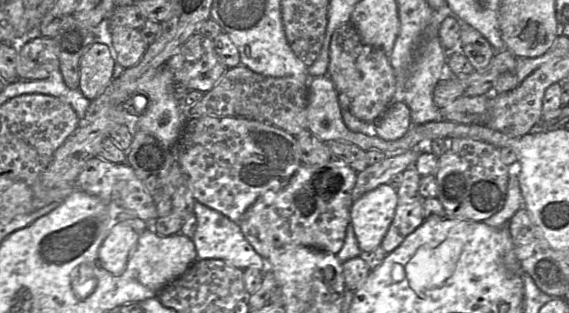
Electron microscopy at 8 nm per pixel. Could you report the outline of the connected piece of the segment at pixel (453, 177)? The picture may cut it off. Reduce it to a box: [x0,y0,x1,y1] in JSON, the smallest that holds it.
[436,138,509,222]

